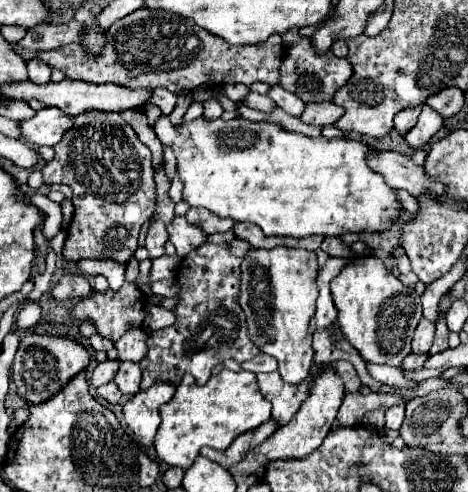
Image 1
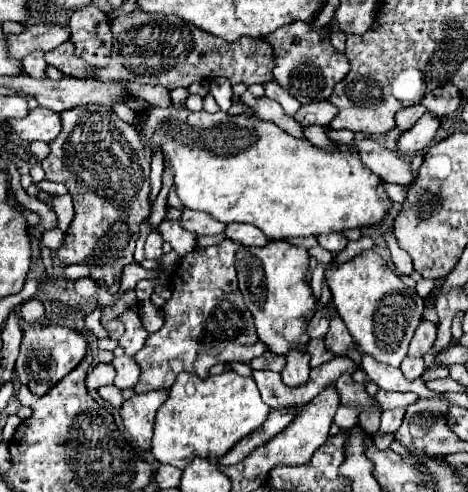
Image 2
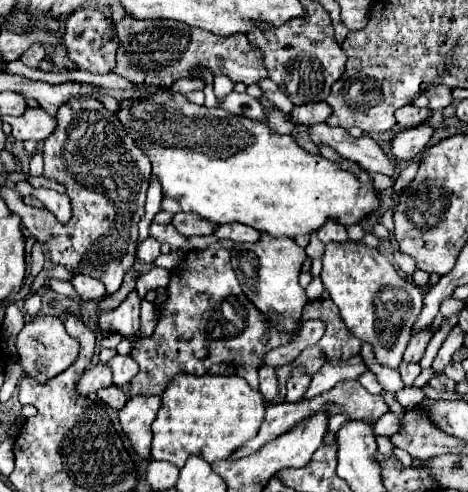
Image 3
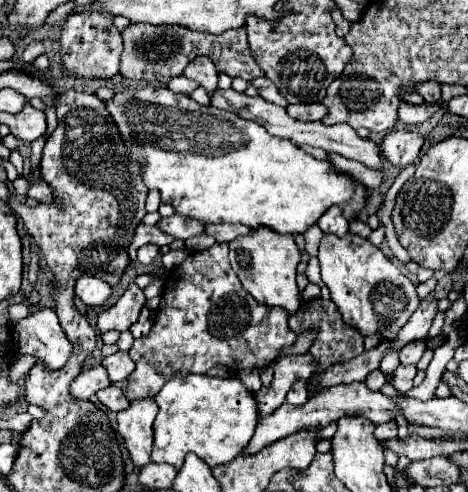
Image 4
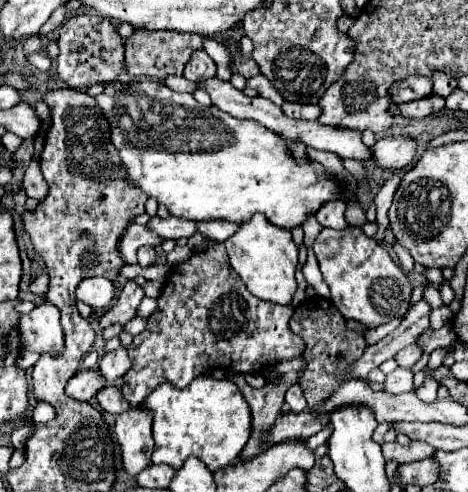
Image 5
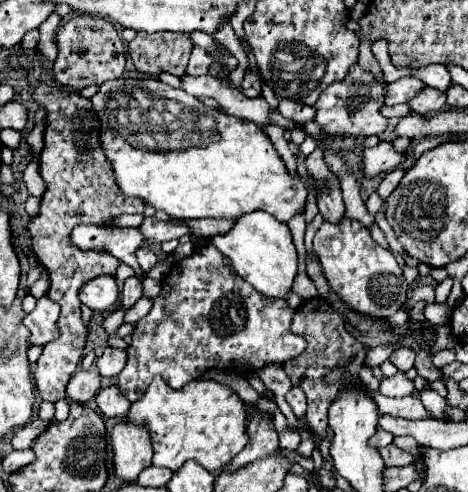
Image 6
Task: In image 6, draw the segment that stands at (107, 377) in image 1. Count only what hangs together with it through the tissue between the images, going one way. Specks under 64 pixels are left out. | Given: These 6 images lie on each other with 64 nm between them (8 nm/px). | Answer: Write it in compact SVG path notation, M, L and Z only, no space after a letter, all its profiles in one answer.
M78 370L72 374L66 396L78 404L86 404L90 398L94 398L102 388L102 376L96 370Z

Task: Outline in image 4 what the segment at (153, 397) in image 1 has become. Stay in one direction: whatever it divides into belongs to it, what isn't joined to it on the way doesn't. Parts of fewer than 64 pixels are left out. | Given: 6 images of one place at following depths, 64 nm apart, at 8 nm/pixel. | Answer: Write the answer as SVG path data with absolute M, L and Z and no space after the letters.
M152 398L132 400L126 410L118 414L118 432L124 436L126 448L136 466L150 462L152 450L152 422L158 414Z

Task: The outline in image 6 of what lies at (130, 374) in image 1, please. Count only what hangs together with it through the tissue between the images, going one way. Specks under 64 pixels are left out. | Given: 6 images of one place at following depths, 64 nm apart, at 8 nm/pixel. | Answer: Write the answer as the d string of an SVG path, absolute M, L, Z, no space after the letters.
M104 348L102 356L96 360L96 366L98 366L98 372L104 376L104 378L116 378L122 368L126 366L126 352L124 350L118 350L118 348Z

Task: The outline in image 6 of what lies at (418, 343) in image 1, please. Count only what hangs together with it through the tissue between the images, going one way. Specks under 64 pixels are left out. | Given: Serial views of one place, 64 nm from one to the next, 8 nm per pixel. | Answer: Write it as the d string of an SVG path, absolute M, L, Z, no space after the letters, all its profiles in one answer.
M398 348L398 350L390 356L390 360L394 362L394 366L396 366L398 370L402 370L402 372L406 372L406 370L410 370L410 368L414 366L414 358L416 358L416 352L414 352L412 348Z

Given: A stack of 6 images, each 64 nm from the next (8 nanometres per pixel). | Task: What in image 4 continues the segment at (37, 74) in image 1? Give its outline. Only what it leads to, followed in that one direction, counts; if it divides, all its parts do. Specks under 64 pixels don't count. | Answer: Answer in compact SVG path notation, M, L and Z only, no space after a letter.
M32 42L32 44L26 46L26 50L24 50L24 54L22 54L22 60L24 60L26 64L34 64L34 60L36 60L38 56L42 56L42 54L44 54L44 44L42 44L42 42Z

